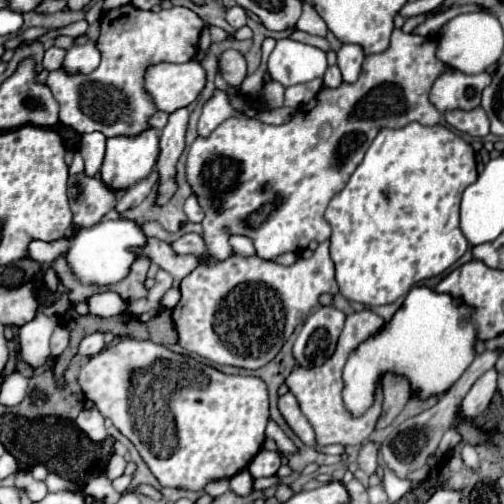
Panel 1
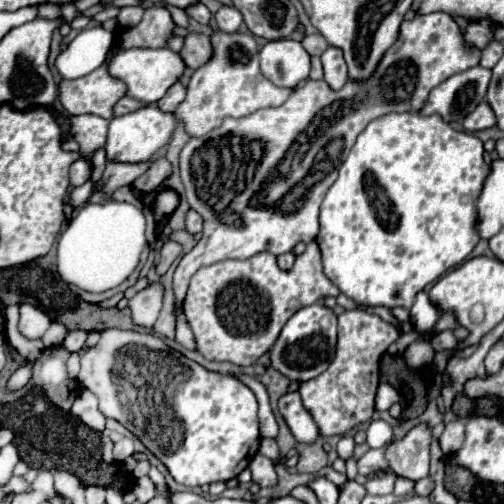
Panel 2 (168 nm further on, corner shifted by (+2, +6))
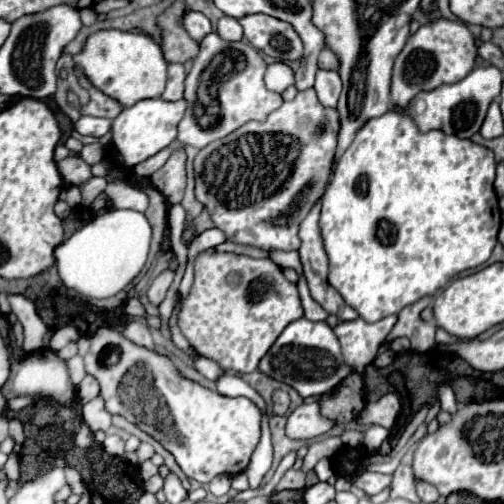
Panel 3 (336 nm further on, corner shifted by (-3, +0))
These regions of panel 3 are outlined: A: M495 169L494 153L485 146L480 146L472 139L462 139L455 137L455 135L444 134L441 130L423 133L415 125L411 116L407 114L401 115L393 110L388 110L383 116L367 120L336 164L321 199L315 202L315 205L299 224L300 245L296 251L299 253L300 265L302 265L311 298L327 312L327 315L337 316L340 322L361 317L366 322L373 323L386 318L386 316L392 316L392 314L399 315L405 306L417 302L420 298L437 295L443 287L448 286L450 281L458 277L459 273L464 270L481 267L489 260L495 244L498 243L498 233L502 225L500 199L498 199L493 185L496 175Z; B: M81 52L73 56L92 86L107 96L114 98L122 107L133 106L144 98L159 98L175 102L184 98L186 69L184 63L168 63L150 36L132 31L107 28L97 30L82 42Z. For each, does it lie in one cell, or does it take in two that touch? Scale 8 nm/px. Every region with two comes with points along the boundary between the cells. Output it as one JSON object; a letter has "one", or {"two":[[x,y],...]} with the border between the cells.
{"A":{"two":[[321,199],[317,224],[327,256],[327,280],[359,316]]},"B":{"two":[[168,63],[166,80],[162,96]]}}

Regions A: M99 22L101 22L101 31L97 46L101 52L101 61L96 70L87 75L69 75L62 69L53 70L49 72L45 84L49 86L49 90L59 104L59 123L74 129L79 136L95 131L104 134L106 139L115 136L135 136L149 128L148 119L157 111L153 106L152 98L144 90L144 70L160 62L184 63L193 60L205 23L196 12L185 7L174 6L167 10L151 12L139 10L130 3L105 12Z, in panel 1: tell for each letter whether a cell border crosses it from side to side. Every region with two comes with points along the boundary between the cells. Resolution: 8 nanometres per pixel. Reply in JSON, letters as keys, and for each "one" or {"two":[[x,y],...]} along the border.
{"A":"one"}

